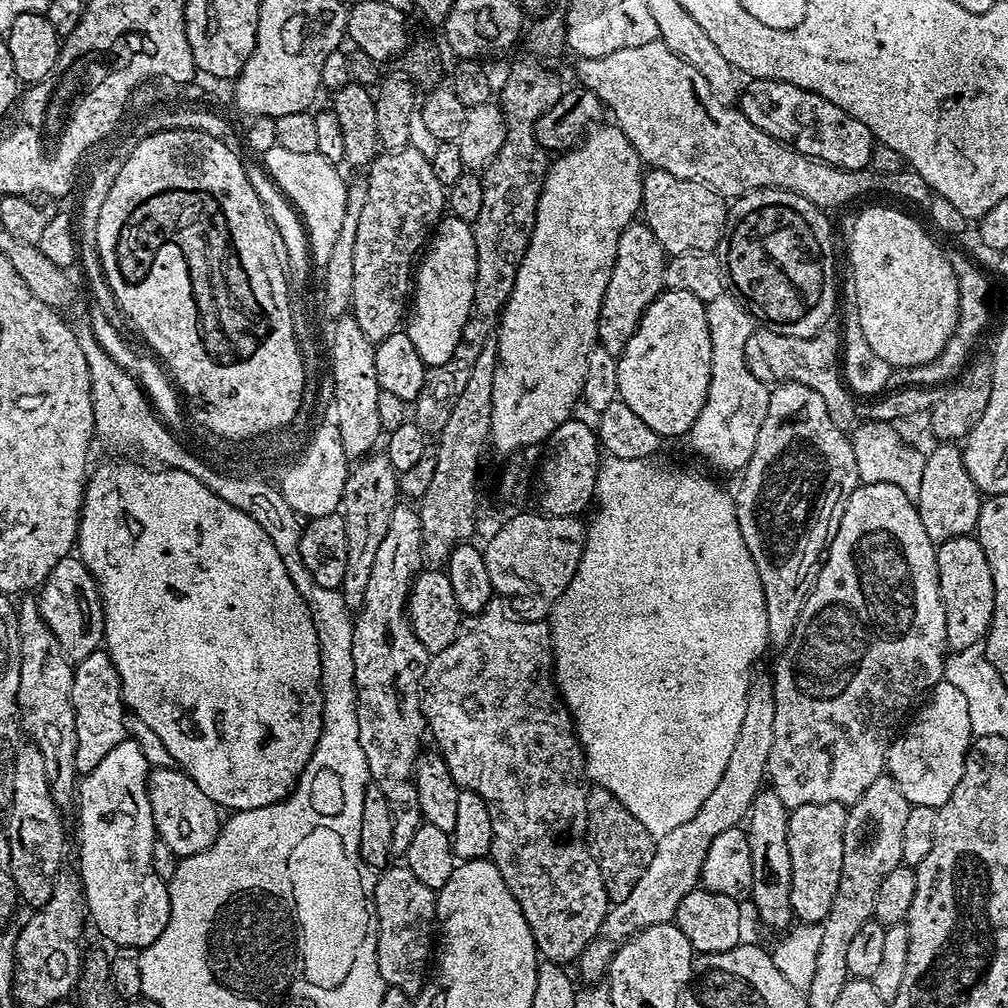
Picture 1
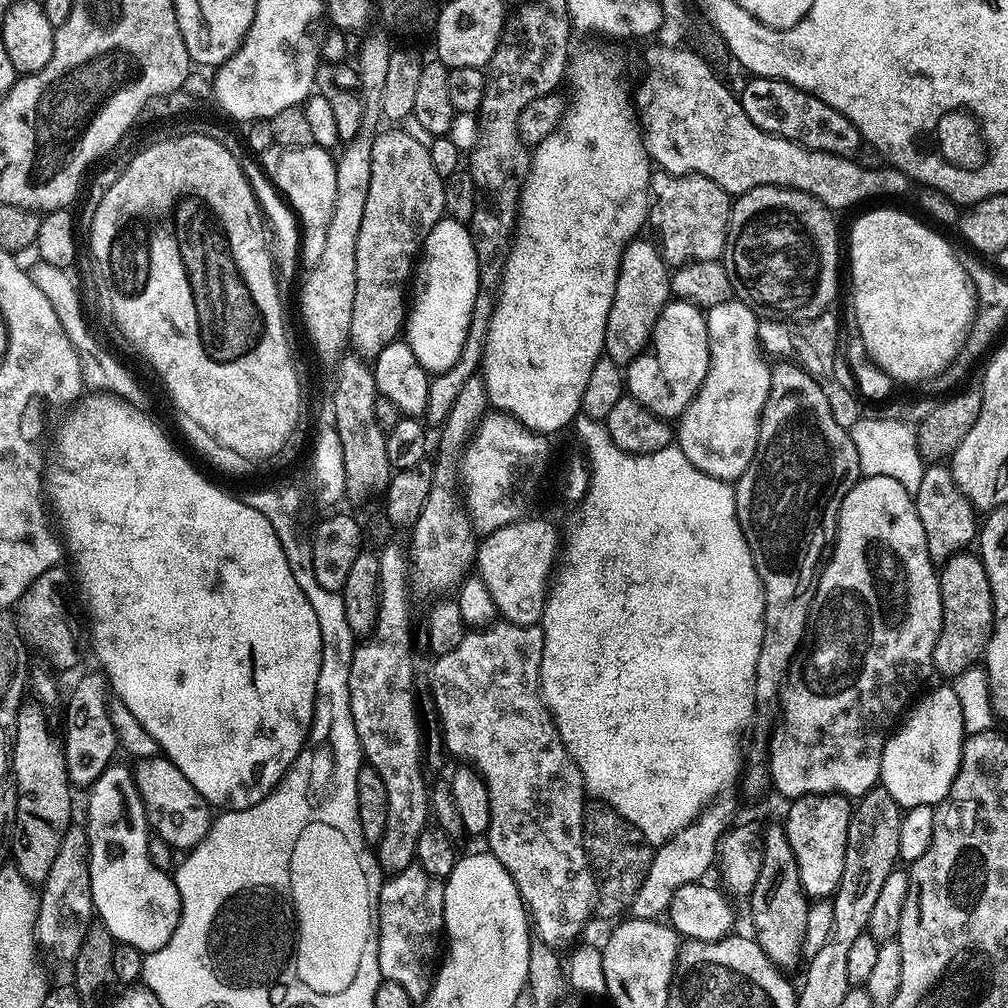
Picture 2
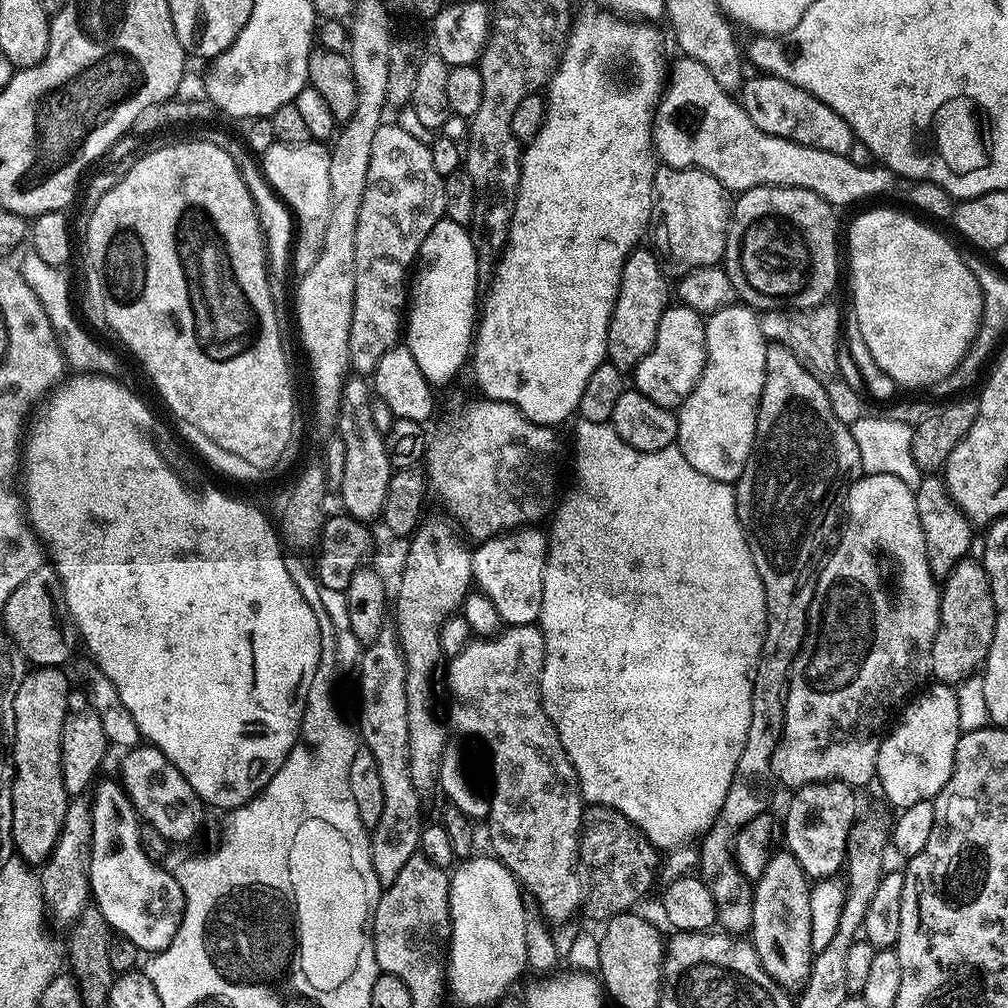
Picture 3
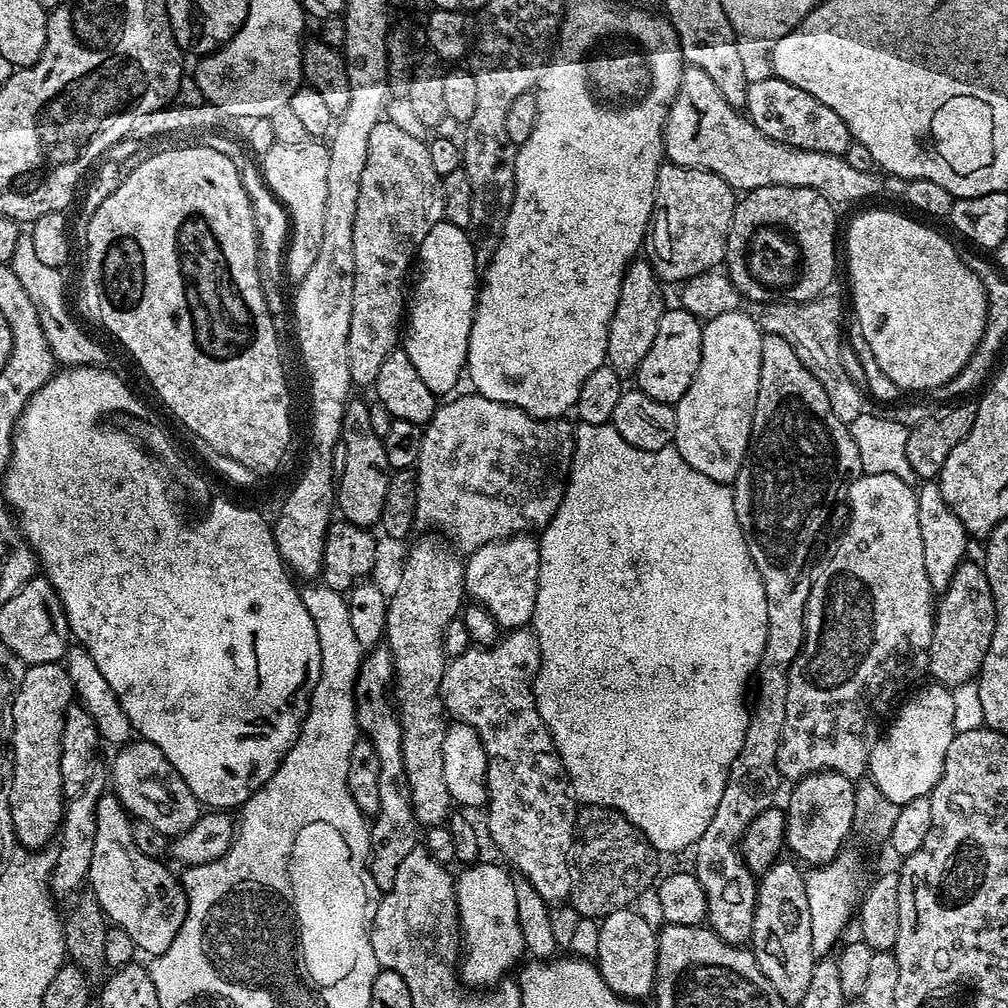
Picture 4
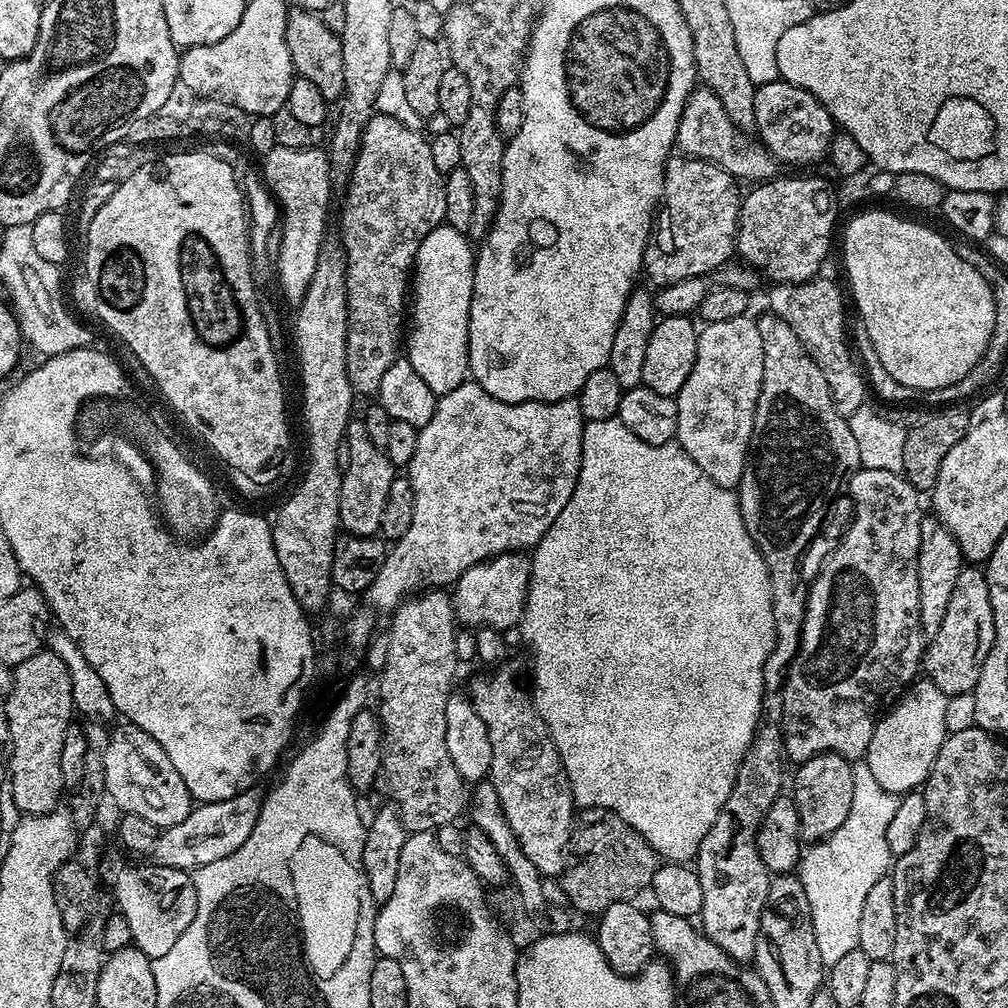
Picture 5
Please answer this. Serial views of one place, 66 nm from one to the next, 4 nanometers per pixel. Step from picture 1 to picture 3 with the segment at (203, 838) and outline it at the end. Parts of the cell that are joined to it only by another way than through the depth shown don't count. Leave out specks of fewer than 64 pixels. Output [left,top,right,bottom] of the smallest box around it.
[119,746,206,842]

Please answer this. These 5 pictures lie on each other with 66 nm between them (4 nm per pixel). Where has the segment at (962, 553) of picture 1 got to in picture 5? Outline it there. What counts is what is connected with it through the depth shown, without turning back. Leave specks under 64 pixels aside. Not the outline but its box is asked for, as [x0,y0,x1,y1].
[922,566,995,697]

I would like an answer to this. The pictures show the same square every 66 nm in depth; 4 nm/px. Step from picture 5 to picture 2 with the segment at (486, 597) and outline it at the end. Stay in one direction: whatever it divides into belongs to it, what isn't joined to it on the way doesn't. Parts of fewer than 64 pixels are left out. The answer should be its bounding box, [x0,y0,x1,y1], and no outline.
[475,518,558,624]

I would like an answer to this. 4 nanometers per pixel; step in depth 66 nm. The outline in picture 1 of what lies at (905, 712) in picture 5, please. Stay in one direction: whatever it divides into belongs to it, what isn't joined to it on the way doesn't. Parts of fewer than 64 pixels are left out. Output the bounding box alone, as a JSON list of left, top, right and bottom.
[886,678,974,809]

